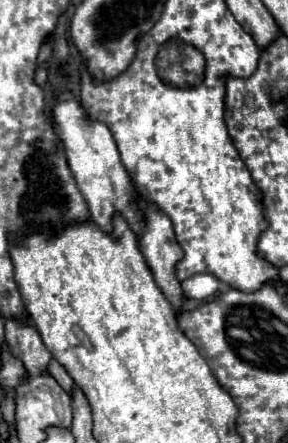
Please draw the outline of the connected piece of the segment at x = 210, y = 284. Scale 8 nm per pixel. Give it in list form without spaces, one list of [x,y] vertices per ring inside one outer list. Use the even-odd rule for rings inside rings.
[[[199,273],[195,277],[189,277],[181,283],[181,289],[183,289],[183,297],[187,299],[209,299],[217,293],[219,289],[219,279],[211,273]]]

